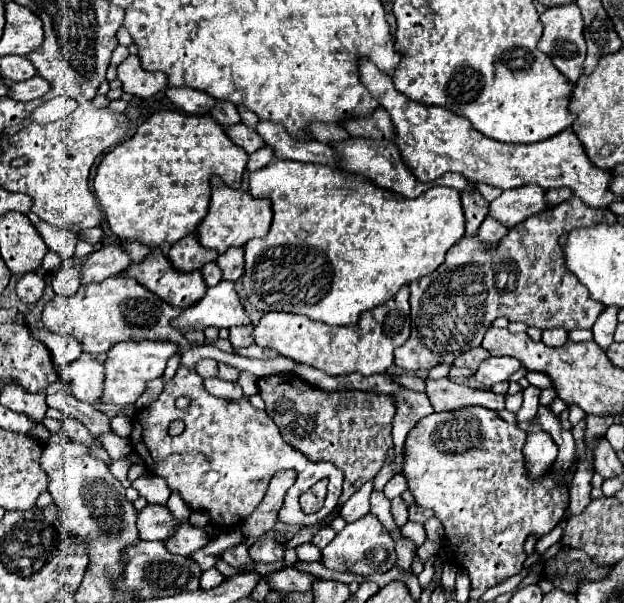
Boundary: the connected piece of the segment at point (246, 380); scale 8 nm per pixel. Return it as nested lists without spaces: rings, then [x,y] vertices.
[[[241,372],[239,376],[239,386],[243,388],[243,396],[251,396],[253,392],[257,392],[257,376],[249,374],[249,372]]]

